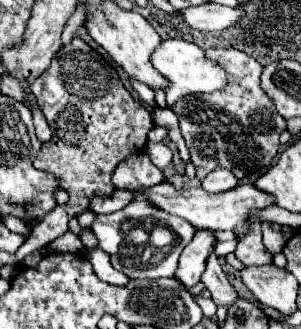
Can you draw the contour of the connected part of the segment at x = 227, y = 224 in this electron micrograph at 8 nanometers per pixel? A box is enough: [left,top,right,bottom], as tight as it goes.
[141,182,273,230]

